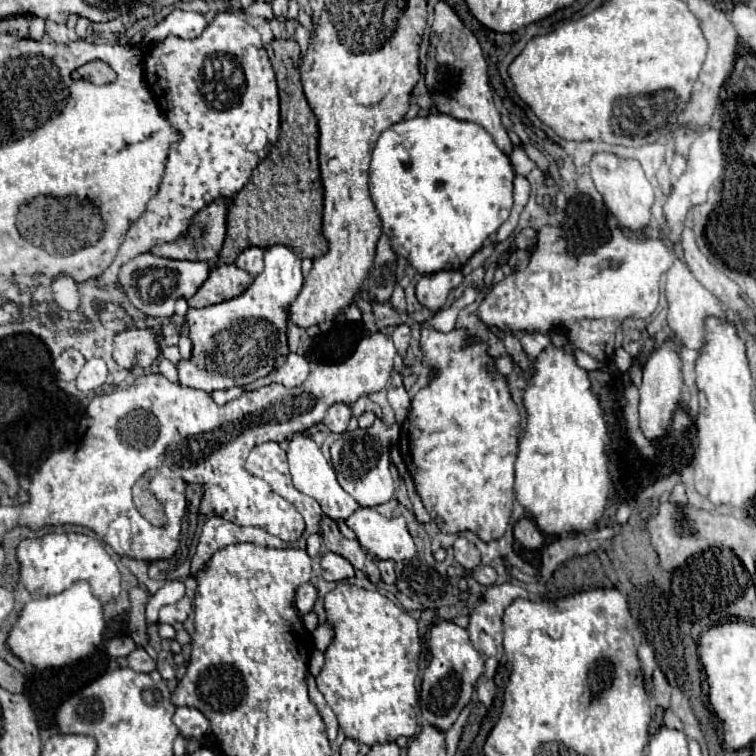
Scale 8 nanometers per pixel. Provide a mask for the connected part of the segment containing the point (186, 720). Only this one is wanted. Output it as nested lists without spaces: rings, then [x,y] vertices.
[[[178,707],[174,713],[174,725],[180,729],[184,737],[202,739],[210,729],[210,721],[194,707]]]

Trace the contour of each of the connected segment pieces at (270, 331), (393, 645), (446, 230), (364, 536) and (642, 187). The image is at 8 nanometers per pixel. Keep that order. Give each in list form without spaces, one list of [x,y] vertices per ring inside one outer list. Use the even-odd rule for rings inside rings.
[[[274,245],[264,251],[264,271],[254,277],[252,285],[238,297],[226,303],[188,309],[186,321],[194,343],[192,359],[176,365],[180,385],[212,393],[216,389],[244,387],[260,377],[270,375],[278,359],[288,355],[286,323],[288,307],[298,297],[304,285],[300,257],[284,245]]]
[[[338,583],[336,589],[326,595],[324,603],[328,621],[334,625],[336,637],[324,653],[326,663],[316,683],[326,703],[336,713],[344,735],[370,747],[376,743],[394,743],[398,737],[414,737],[418,733],[416,723],[418,691],[414,681],[422,649],[416,619],[412,619],[406,611],[398,609],[388,597],[380,595],[378,591],[366,591],[350,583]]]
[[[436,113],[436,115],[428,115],[428,117],[414,117],[414,119],[402,119],[398,123],[394,123],[392,127],[388,127],[372,153],[372,163],[370,163],[370,195],[372,201],[376,205],[376,211],[382,219],[382,231],[390,237],[392,247],[398,251],[400,257],[408,259],[410,265],[418,271],[418,273],[436,273],[442,269],[460,269],[482,245],[484,241],[498,231],[498,227],[508,219],[510,209],[512,209],[512,181],[514,181],[514,169],[510,163],[510,157],[498,149],[498,145],[494,143],[494,139],[490,137],[490,133],[480,127],[478,123],[472,121],[460,121],[454,119],[450,115],[444,113]]]
[[[360,507],[346,519],[346,525],[356,533],[360,547],[376,561],[406,561],[416,555],[414,537],[402,515],[384,517],[372,507]]]
[[[594,153],[594,157],[588,163],[592,181],[598,189],[598,193],[604,199],[604,205],[608,207],[608,211],[618,219],[618,223],[626,229],[638,231],[642,227],[648,225],[650,221],[650,207],[654,201],[654,191],[652,185],[648,183],[642,165],[636,159],[624,159],[618,157],[614,153]]]

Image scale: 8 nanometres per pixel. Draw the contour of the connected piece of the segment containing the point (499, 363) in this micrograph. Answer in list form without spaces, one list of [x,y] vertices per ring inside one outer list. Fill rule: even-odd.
[[[506,355],[506,357],[496,357],[494,359],[494,369],[496,369],[496,373],[500,373],[500,375],[508,375],[512,369],[514,369],[514,363],[512,363],[512,359]]]

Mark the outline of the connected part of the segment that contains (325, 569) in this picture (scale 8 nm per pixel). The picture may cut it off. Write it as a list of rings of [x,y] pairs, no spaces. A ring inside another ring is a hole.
[[[324,553],[322,555],[322,577],[326,581],[342,581],[342,579],[354,577],[354,567],[336,553]]]

